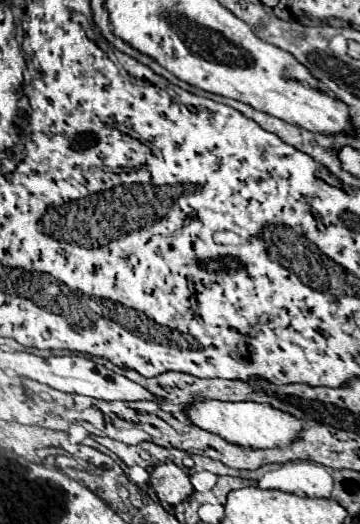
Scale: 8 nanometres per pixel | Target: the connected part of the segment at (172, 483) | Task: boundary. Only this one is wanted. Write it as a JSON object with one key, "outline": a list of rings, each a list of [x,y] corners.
{"outline":[[[159,463],[151,471],[151,487],[161,503],[179,505],[193,493],[189,477],[175,463]]]}

